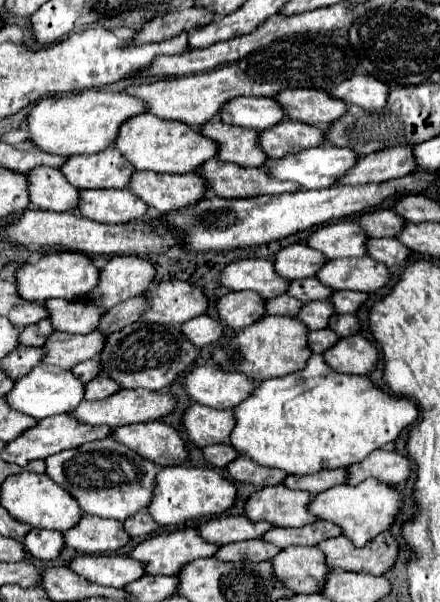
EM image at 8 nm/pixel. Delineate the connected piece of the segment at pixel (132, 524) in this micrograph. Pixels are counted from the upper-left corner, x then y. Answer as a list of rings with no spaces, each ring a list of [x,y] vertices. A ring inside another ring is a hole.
[[[140,510],[140,514],[132,514],[132,518],[124,520],[124,530],[130,536],[150,536],[156,528],[158,528],[158,524],[144,510]]]

